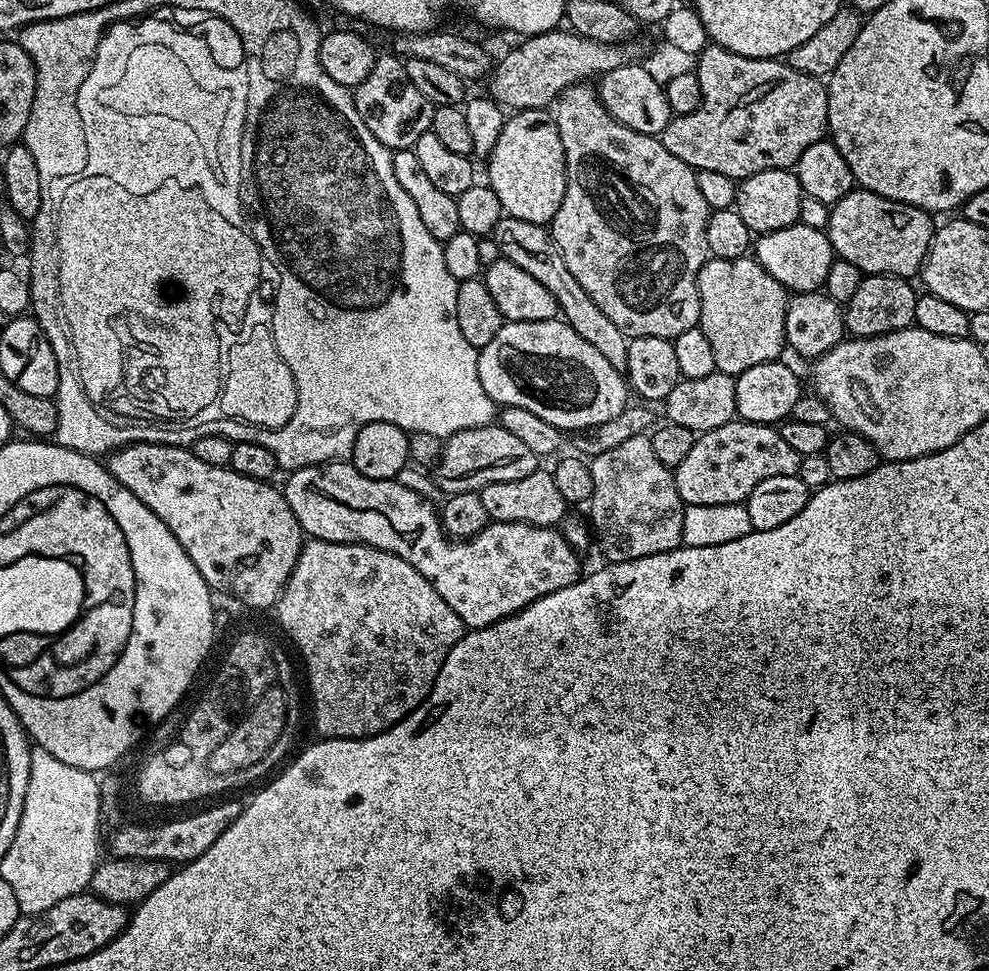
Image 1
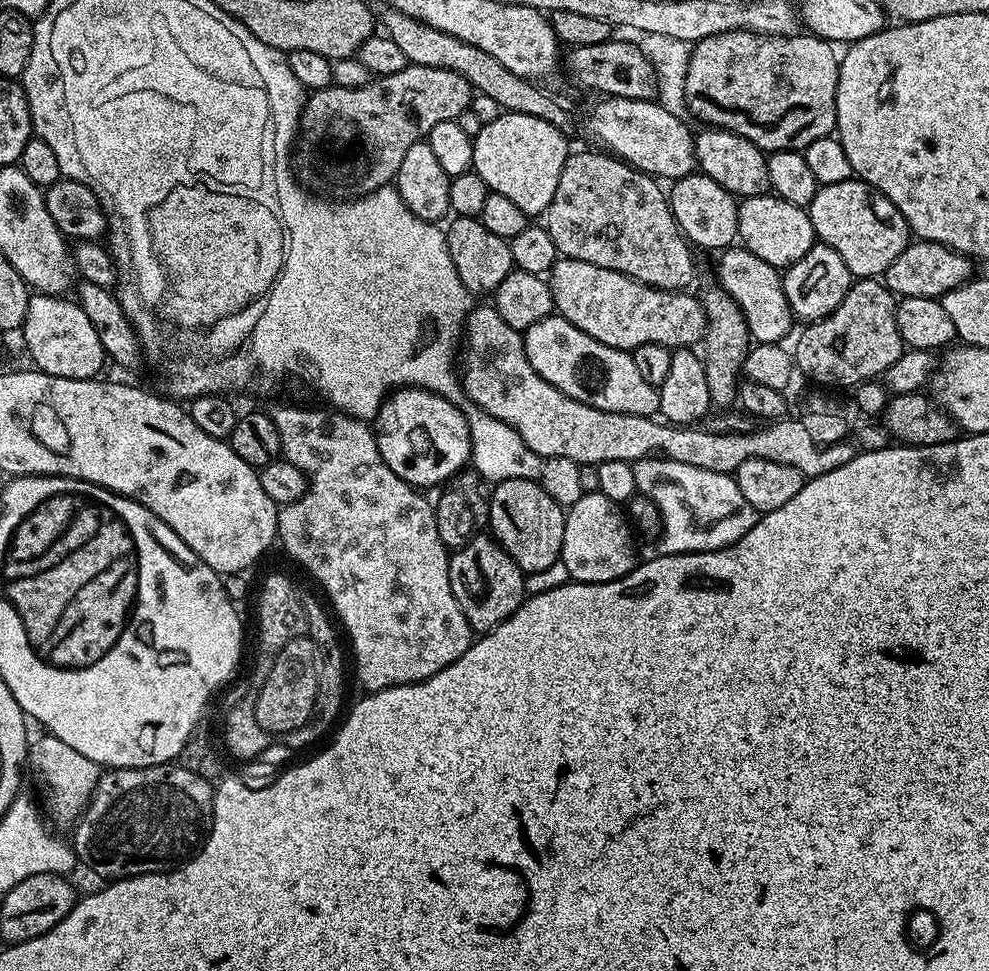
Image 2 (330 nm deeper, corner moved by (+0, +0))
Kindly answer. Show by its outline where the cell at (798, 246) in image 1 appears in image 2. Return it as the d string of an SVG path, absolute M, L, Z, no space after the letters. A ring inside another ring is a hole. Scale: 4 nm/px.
M753 194L739 201L738 240L743 247L758 254L762 262L770 262L770 266L781 270L801 260L817 243L807 211L775 194Z

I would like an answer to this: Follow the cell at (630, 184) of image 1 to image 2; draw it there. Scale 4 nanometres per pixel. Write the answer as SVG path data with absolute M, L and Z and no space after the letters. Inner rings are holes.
M573 151L569 155L568 161L562 166L562 178L558 178L558 190L554 190L554 198L550 202L546 213L546 219L548 219L546 227L550 238L554 238L554 246L557 253L569 260L590 262L594 266L602 266L606 270L614 270L618 274L633 276L635 280L641 280L641 282L648 284L651 288L665 288L668 292L687 289L689 287L688 283L692 280L693 249L690 247L684 233L681 232L680 227L676 224L669 197L659 190L656 180L649 176L647 172L639 172L631 164L625 164L623 160L611 154L600 152Z

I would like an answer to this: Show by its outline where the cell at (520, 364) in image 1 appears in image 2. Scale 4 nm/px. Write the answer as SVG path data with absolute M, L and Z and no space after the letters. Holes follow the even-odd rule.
M559 314L542 318L542 322L534 322L534 326L530 326L527 332L523 333L523 338L526 358L530 358L530 366L534 366L536 373L546 378L550 386L562 390L562 394L583 404L594 406L603 412L651 417L659 413L660 394L657 385L646 382L646 379L642 378L641 372L638 371L631 355L625 349L611 348L590 338L590 334L578 330L578 326L574 326L565 316Z

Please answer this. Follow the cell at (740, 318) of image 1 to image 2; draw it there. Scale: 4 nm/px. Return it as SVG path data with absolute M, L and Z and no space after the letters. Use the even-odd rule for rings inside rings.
M713 287L713 292L708 292L702 296L704 313L708 318L708 329L704 332L702 341L703 347L708 347L708 356L704 360L706 370L706 386L710 386L710 398L713 402L721 404L721 409L728 410L737 403L738 400L738 379L741 375L744 359L750 347L750 337L748 327L744 321L742 310L728 292L723 288Z

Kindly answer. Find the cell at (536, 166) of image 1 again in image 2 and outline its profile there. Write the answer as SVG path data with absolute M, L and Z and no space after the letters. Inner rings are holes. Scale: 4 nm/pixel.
M504 111L494 122L485 124L484 129L473 139L474 171L484 179L486 186L498 194L506 194L510 202L515 202L518 210L525 212L529 218L547 213L550 202L554 198L554 190L558 190L558 178L562 178L562 166L568 161L570 147L565 133L542 118L531 117L529 114Z

